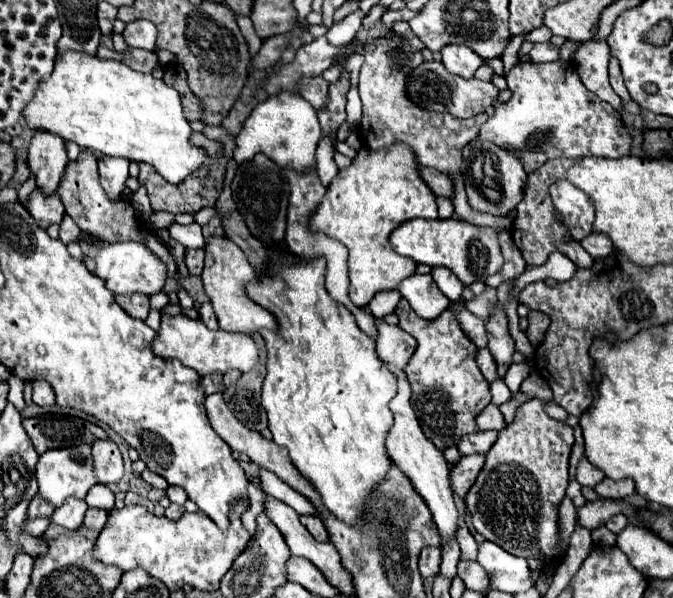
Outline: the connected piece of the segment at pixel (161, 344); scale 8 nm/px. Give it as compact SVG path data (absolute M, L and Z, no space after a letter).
M183 314L179 316L163 316L161 328L153 340L153 352L161 358L175 358L185 366L199 372L199 376L207 374L225 374L227 370L239 370L241 374L249 372L257 360L257 346L251 336L241 332L225 332L225 330L209 330L201 320L191 320Z

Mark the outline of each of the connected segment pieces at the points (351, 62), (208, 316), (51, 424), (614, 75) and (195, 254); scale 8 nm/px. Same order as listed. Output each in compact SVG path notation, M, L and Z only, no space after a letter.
M354 54L350 56L345 62L345 69L349 72L351 86L357 86L359 71L363 64L363 56L360 54Z
M205 302L205 304L201 304L201 308L199 308L199 314L201 314L201 320L209 326L209 328L219 328L219 324L217 324L217 318L215 318L215 312L213 312L213 308L211 308L211 302Z
M45 414L23 420L35 450L39 454L51 448L67 448L79 444L93 444L95 440L107 440L107 432L93 422L67 416L67 414Z
M611 56L611 60L609 60L609 78L611 78L613 90L621 96L621 100L623 100L623 102L629 102L631 98L629 98L629 92L627 92L627 88L625 88L625 84L623 84L621 68L619 68L619 62L617 62L615 56Z
M187 250L185 252L185 264L191 274L201 276L203 264L205 264L205 250Z

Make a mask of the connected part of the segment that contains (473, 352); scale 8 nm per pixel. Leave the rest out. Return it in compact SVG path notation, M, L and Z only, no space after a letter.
M401 298L395 314L399 316L399 326L417 340L417 352L405 368L413 392L411 406L425 436L443 452L445 448L457 446L465 434L473 434L479 430L475 418L491 402L489 382L477 368L477 348L461 332L453 312L445 310L435 320L423 320L413 312L409 302Z

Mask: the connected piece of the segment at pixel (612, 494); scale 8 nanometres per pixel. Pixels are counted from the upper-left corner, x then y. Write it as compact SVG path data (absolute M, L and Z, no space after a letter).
M605 478L603 482L599 482L595 486L595 492L603 498L627 498L635 492L635 484L633 480L625 478L625 480L611 480L611 478Z

